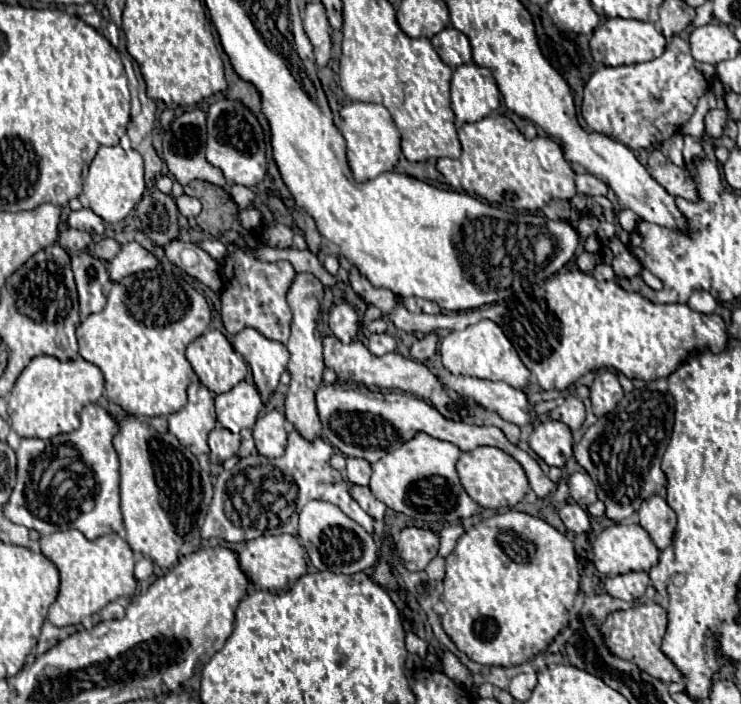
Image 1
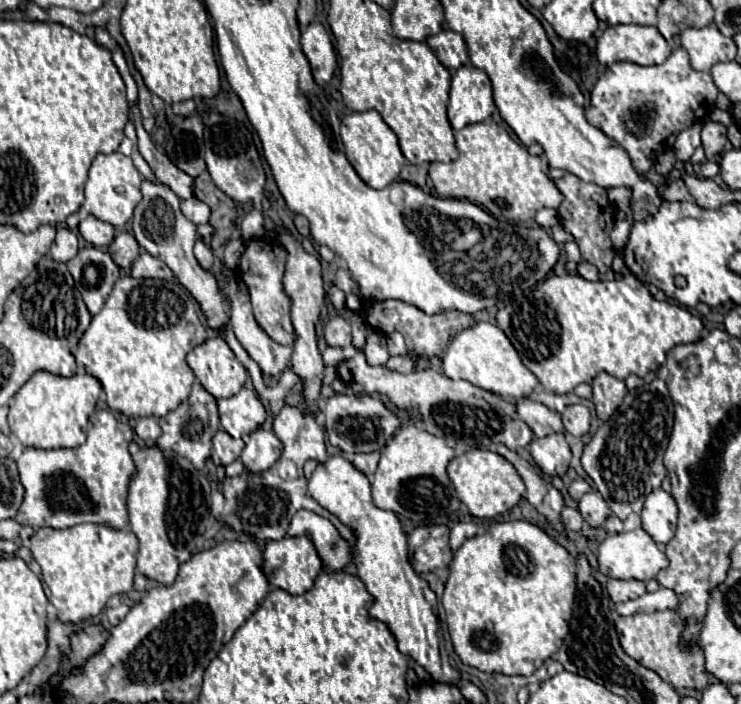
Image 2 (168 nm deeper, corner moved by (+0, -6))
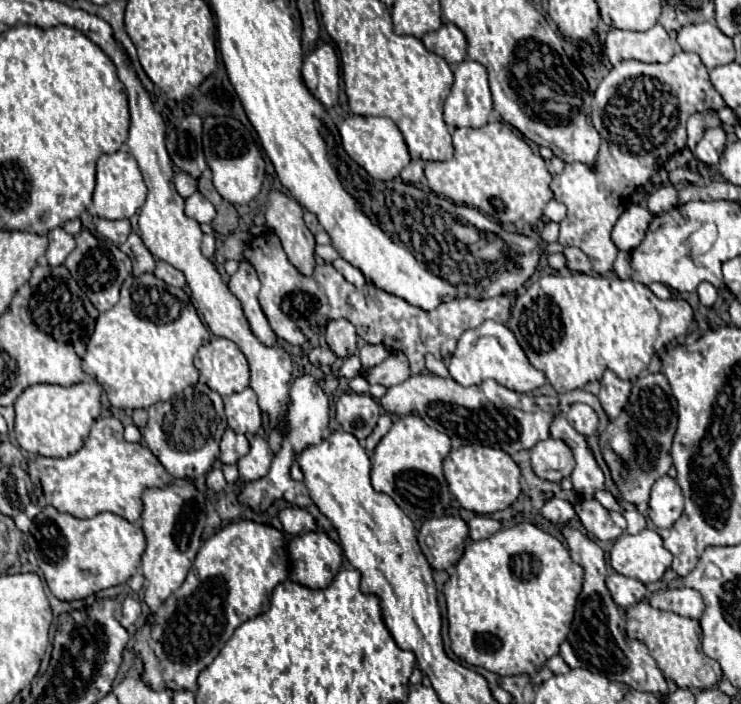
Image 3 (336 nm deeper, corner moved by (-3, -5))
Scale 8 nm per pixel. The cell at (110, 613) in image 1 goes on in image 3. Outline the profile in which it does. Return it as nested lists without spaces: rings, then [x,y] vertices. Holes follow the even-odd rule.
[[[125,598],[123,600],[123,618],[121,618],[121,624],[125,628],[133,628],[133,626],[137,626],[141,622],[141,618],[143,618],[143,608],[141,608],[139,600]]]

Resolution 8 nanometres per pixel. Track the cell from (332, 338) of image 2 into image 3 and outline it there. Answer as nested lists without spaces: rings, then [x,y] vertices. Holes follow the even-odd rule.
[[[331,320],[327,324],[327,332],[325,332],[325,340],[329,344],[329,348],[333,350],[333,354],[337,358],[347,358],[357,350],[357,334],[355,334],[355,326],[345,320]]]

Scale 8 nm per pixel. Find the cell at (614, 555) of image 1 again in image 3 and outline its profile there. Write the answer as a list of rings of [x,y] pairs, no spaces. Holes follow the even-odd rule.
[[[641,530],[639,534],[623,534],[611,548],[611,566],[615,572],[637,578],[645,584],[663,578],[671,566],[673,554],[663,546],[655,530]]]

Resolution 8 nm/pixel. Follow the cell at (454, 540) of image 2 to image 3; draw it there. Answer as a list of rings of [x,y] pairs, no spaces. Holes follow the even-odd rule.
[[[475,516],[469,522],[469,528],[471,528],[469,540],[483,540],[483,538],[489,538],[491,534],[495,534],[497,530],[501,530],[501,522],[487,518],[487,516]]]

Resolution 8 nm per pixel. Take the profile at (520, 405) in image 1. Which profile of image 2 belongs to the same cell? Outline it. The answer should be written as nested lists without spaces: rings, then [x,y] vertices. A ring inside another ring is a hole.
[[[528,397],[514,399],[512,403],[514,403],[518,419],[522,419],[532,429],[532,433],[536,437],[546,437],[550,433],[564,431],[560,415],[554,413],[554,411],[550,411],[546,405],[536,403],[536,401],[528,399]]]

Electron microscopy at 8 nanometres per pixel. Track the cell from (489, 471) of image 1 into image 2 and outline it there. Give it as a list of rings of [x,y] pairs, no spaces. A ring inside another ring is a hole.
[[[468,449],[466,453],[454,457],[448,465],[448,477],[458,493],[458,499],[474,517],[480,519],[492,519],[496,515],[508,513],[526,493],[518,471],[502,455],[488,449]]]

